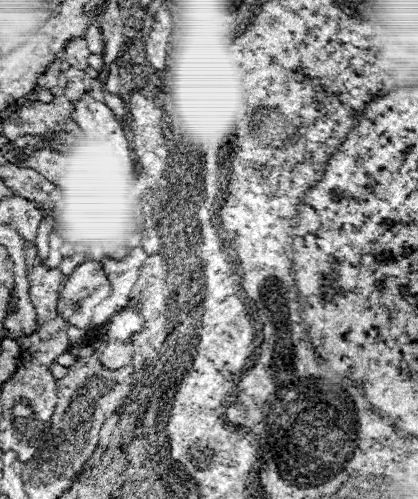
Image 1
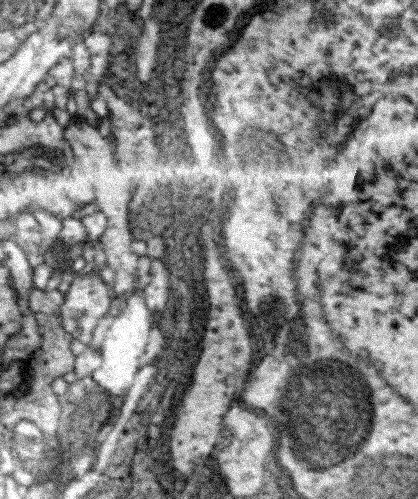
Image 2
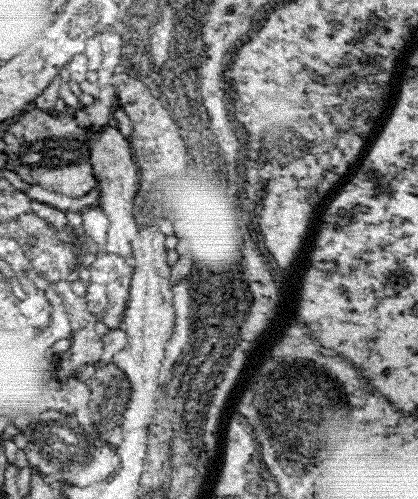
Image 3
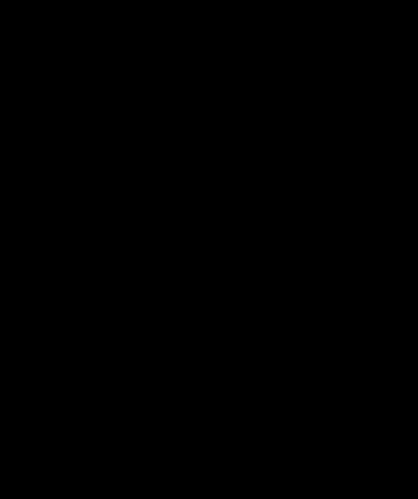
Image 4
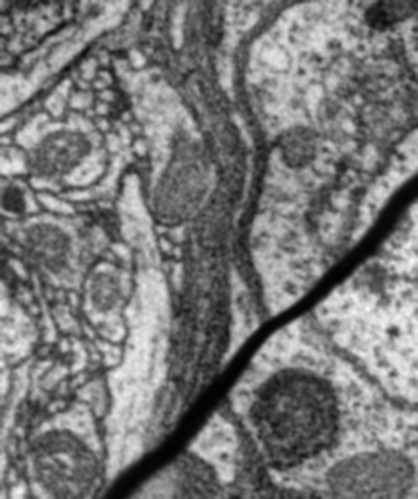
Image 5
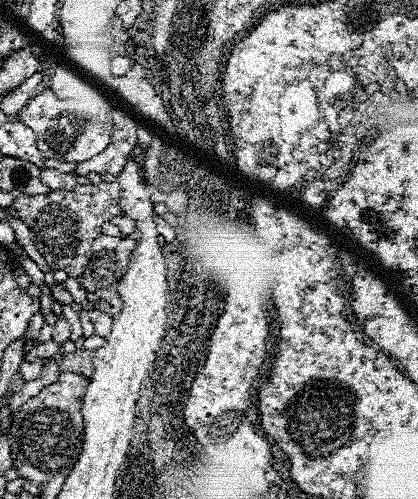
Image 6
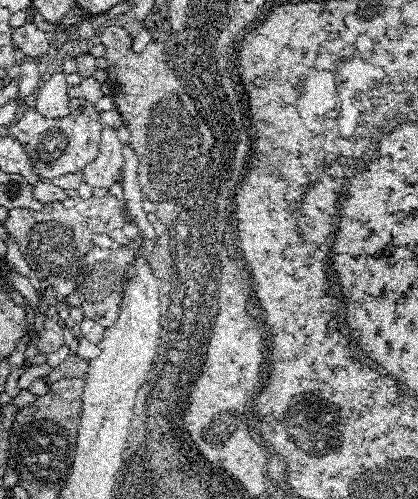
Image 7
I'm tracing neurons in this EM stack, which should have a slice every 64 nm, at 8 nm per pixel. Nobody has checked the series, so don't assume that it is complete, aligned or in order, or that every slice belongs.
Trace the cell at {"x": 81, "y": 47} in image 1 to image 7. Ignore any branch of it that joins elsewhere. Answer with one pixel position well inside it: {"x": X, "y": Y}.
{"x": 86, "y": 66}

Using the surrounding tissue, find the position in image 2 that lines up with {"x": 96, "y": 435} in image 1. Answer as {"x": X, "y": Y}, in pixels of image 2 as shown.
{"x": 96, "y": 450}

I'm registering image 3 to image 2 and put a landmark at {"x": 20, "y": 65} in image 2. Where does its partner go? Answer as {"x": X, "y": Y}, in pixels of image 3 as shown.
{"x": 33, "y": 58}

